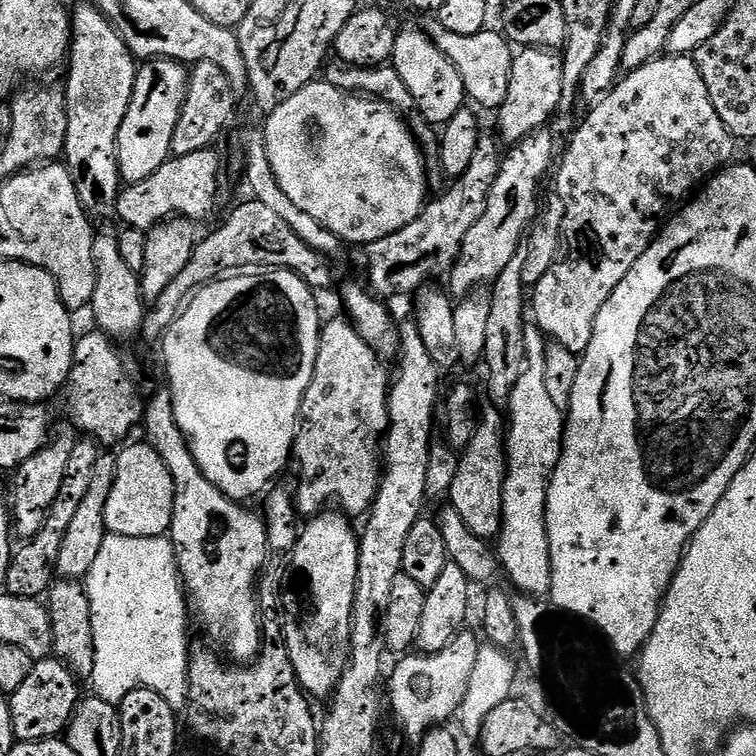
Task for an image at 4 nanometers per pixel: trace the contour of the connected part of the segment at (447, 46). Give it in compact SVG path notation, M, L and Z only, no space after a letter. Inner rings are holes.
M435 18L425 20L428 21L422 24L423 31L427 32L434 46L438 46L438 50L442 50L442 54L446 54L450 62L454 62L458 74L462 74L467 99L477 109L499 110L502 102L506 102L506 90L510 90L510 66L514 48L508 37L499 31L492 32L493 30L485 30L478 34L453 34L452 31L446 30L446 26L442 26L440 20Z

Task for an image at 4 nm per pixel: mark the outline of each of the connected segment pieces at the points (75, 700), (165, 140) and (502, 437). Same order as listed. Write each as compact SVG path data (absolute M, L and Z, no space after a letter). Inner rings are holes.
M55 658L35 661L22 686L10 693L8 705L17 741L55 740L65 735L76 706L82 699L77 677Z
M153 58L141 63L136 69L134 94L130 98L130 110L126 110L126 118L122 118L122 130L118 130L118 166L120 178L125 185L146 182L154 170L158 170L172 156L172 139L178 126L178 118L182 114L182 106L188 93L189 69L178 60L161 60Z
M481 407L478 412L478 423L474 430L474 438L460 452L458 474L454 474L454 486L450 486L447 499L450 507L458 510L462 522L470 526L470 534L478 534L478 538L492 542L500 535L500 527L504 524L502 514L502 494L504 493L504 473L506 471L506 424L502 419L499 407Z

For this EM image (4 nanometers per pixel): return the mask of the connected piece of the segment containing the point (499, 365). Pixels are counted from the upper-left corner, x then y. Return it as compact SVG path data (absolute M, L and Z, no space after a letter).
M521 242L514 258L510 258L510 263L506 265L506 270L498 274L498 278L490 288L492 306L486 329L486 346L482 364L483 367L488 367L488 396L492 399L489 401L496 406L507 405L514 386L518 386L518 380L522 378L528 363L524 341L526 285L522 282L522 266L526 262L526 254L530 254L530 246L526 242Z

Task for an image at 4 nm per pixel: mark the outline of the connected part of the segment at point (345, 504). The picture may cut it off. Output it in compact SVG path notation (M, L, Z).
M341 318L329 324L327 321L321 327L318 362L314 362L314 378L310 378L310 386L302 398L300 423L296 425L296 440L292 443L294 468L296 464L300 471L294 495L296 511L301 517L319 516L329 506L339 506L352 518L363 517L376 500L376 489L382 479L381 469L376 469L376 456L378 460L378 445L388 430L390 372L388 376L384 364L385 361L360 337L351 320Z

